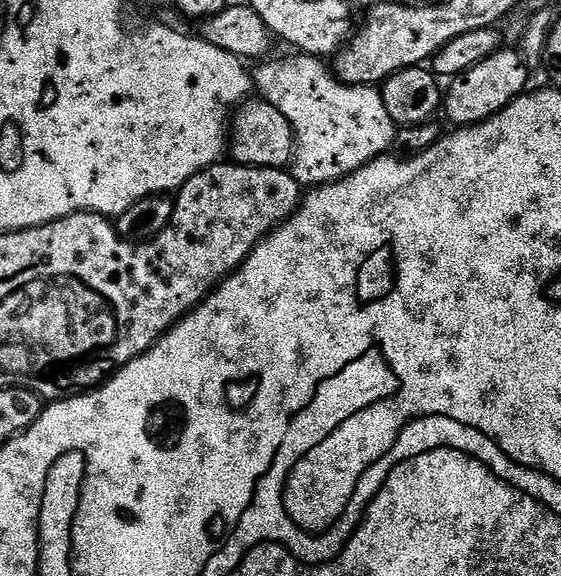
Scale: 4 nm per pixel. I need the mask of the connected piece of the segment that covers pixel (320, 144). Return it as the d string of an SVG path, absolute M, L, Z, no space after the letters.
M291 55L257 63L252 80L259 99L282 110L290 122L296 139L290 171L300 185L332 184L393 147L398 130L377 87L343 84L323 59Z

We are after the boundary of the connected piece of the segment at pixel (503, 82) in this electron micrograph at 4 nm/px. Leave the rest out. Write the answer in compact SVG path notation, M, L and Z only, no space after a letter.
M501 47L499 52L490 54L490 58L478 62L460 76L451 77L449 84L452 85L449 88L447 85L446 95L442 100L443 115L448 115L456 126L481 124L483 120L489 120L494 114L501 112L510 101L524 95L529 87L528 73L530 68L515 47Z

